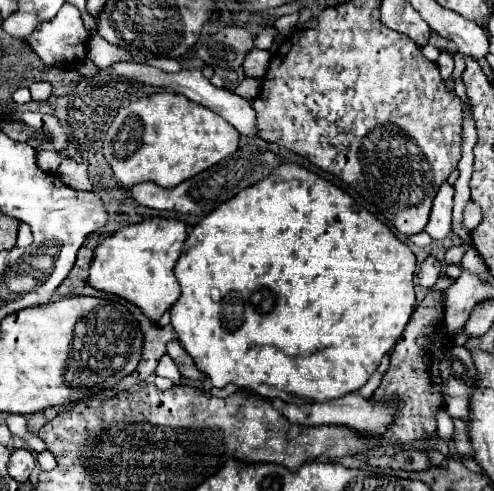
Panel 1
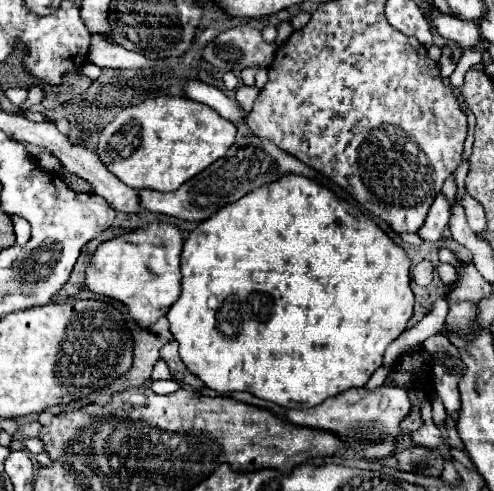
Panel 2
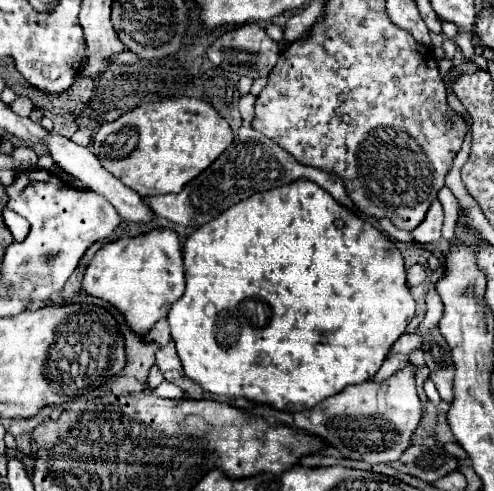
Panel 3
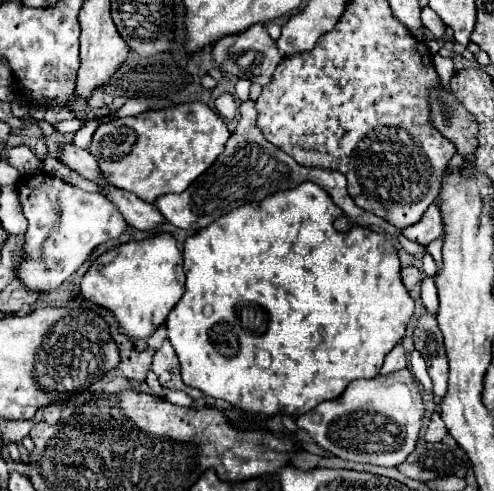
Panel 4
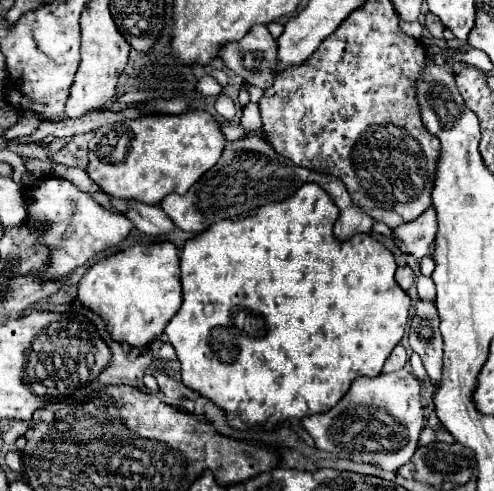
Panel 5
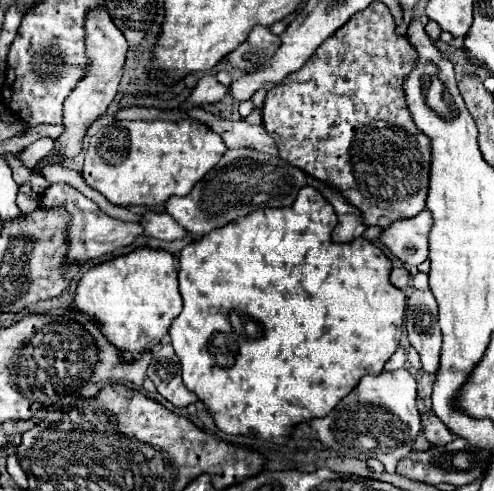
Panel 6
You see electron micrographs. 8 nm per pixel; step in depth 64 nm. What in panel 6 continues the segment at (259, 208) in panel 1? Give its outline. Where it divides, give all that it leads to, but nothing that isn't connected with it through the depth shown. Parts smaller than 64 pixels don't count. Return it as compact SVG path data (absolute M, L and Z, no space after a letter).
M300 188L292 206L284 208L264 208L256 210L222 228L214 228L200 240L190 242L180 252L180 294L184 300L184 310L174 318L170 326L172 346L182 364L182 380L188 390L192 390L212 412L216 426L226 434L248 434L256 432L262 440L272 440L284 444L290 428L298 422L326 416L356 384L364 374L380 374L386 360L398 348L402 336L402 324L406 316L406 294L390 282L392 260L370 240L356 238L348 244L334 244L330 234L338 222L332 204L314 188Z

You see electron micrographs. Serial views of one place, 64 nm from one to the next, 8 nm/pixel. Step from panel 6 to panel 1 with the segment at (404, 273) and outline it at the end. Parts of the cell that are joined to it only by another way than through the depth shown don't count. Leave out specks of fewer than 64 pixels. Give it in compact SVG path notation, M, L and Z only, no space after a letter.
M428 256L418 268L418 284L424 288L432 288L440 274L442 274L442 262L434 256Z

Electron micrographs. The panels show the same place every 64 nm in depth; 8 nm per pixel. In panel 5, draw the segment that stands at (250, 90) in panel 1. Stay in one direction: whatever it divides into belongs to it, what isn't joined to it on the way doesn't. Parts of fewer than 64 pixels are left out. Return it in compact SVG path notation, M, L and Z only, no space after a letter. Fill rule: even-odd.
M246 104L242 108L242 118L240 118L240 126L248 128L248 130L260 130L260 114L258 114L258 106L256 104ZM252 134L252 136L240 138L240 140L228 142L216 166L212 166L186 194L182 194L182 196L168 194L160 202L160 208L168 214L168 218L180 230L200 234L200 232L204 232L204 228L208 228L210 224L214 224L218 220L234 218L238 214L244 214L252 208L258 208L258 206L274 202L274 200L284 200L284 198L292 196L306 182L316 182L320 188L324 188L340 210L352 208L350 194L346 192L346 186L340 178L296 166L292 160L274 152L274 148L260 134Z

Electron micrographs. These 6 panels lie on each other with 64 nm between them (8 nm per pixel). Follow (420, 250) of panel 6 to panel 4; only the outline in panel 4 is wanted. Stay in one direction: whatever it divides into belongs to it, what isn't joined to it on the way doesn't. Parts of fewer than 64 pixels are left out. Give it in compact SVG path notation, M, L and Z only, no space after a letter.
M430 204L428 212L424 212L422 220L416 222L412 228L404 228L402 234L418 244L430 244L432 240L442 236L442 216L438 204Z

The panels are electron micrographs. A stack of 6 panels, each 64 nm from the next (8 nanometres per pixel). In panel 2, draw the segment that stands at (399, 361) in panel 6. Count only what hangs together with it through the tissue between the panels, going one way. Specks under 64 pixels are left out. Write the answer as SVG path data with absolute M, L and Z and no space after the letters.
M388 366L388 368L378 368L374 374L372 374L372 378L366 382L366 386L364 386L364 390L374 390L374 388L378 388L378 386L382 386L384 384L384 380L386 380L386 376L388 376L388 372L392 370L392 366Z

